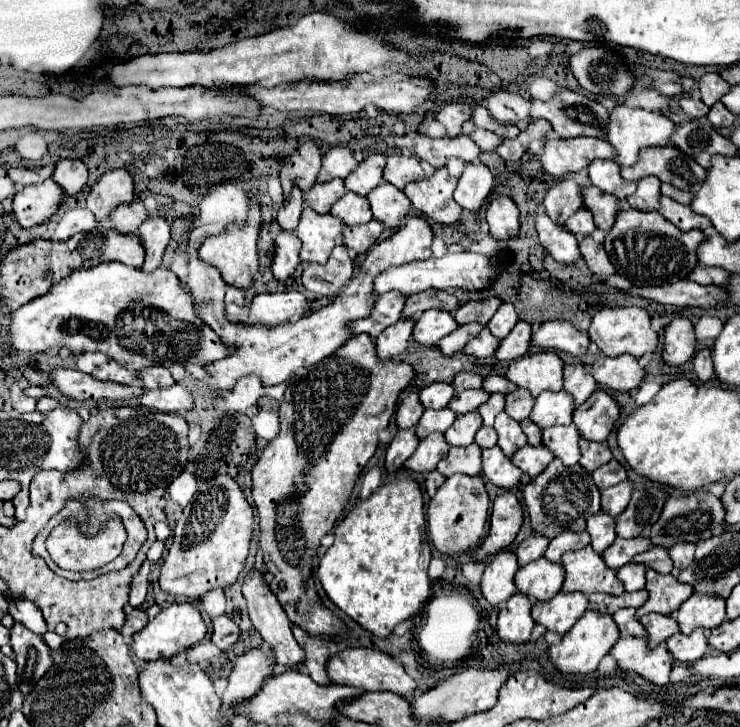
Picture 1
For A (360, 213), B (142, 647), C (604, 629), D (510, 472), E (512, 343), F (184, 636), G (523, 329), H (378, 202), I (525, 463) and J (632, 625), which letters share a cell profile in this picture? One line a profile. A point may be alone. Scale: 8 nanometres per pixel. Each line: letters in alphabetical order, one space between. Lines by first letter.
A
B F
C
D
E G
H
I
J

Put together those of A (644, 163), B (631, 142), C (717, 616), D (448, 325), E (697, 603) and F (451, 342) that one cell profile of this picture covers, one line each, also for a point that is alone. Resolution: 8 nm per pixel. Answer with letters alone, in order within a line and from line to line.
A
B
C E
D
F

